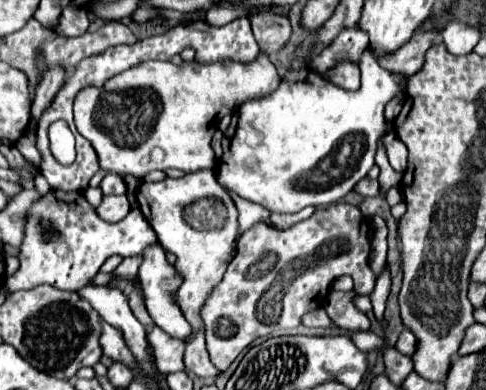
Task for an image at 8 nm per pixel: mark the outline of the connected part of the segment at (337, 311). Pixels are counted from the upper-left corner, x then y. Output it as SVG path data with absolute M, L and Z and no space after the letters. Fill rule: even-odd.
M355 290L351 292L331 292L327 296L327 314L341 330L369 330L367 314L363 314L355 304L353 298L357 296Z

